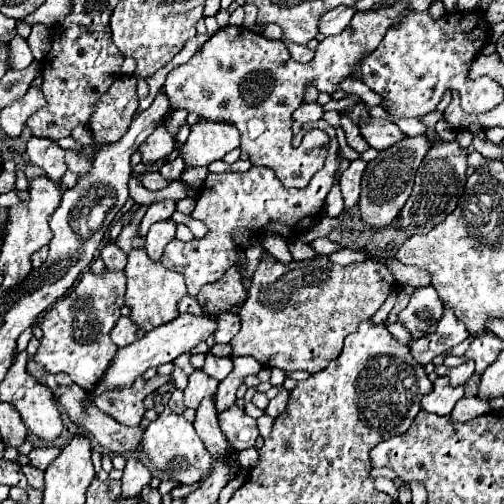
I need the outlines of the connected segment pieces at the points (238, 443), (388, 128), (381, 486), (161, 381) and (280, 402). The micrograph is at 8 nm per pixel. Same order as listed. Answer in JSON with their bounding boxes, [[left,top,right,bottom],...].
[[220,406,260,450],[360,118,406,150],[374,476,398,500],[94,376,170,426],[266,388,289,418]]

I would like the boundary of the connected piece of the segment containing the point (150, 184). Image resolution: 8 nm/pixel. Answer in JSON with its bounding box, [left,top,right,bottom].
[142,172,172,190]

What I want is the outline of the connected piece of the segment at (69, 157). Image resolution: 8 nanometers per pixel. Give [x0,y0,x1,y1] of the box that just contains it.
[66,150,90,176]

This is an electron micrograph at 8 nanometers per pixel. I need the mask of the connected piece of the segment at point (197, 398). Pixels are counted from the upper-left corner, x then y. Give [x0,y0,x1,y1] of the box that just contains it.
[184,370,218,408]

